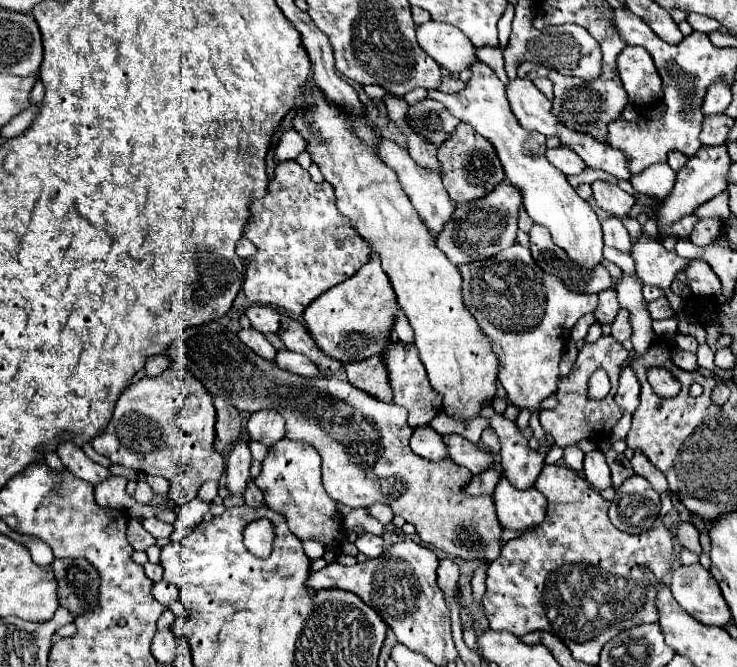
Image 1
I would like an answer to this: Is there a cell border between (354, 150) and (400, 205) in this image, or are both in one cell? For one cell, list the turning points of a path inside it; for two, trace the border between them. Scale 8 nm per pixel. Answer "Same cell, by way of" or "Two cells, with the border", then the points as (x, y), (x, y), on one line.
Same cell, by way of (351, 192), (365, 196), (390, 195)

